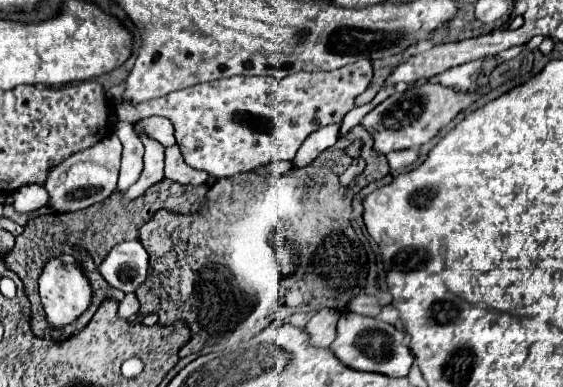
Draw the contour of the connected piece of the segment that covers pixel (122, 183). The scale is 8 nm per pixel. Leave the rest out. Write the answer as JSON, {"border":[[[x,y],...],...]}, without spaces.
{"border":[[[119,121],[114,128],[123,144],[123,160],[121,160],[121,174],[119,174],[119,190],[127,190],[143,172],[143,142],[137,138],[133,124]]]}

